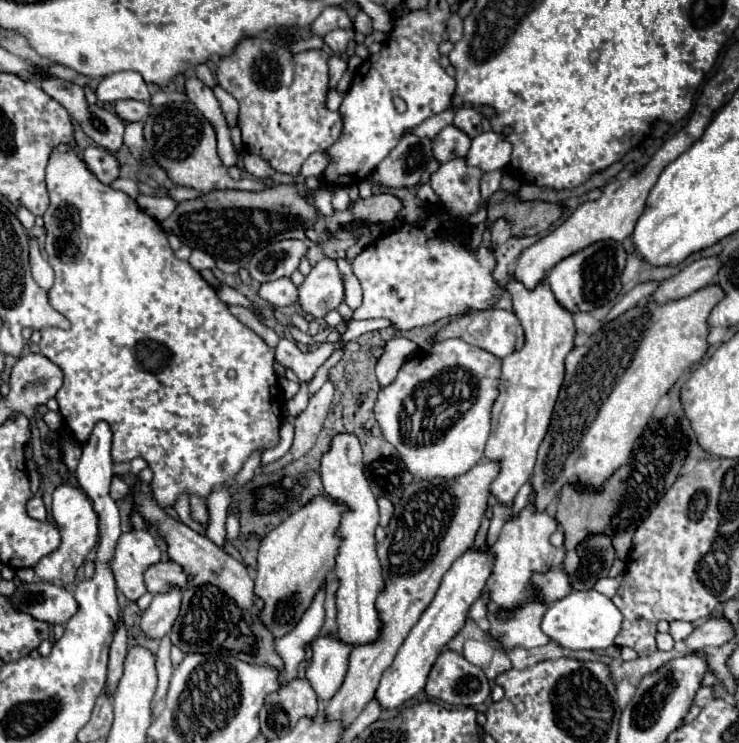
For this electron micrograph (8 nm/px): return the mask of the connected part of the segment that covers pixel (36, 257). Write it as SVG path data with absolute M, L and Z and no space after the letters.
M36 239L30 241L30 269L32 269L34 281L36 281L42 289L48 291L48 289L52 287L52 283L54 283L54 271L52 271L52 267L50 267L50 263L42 259Z

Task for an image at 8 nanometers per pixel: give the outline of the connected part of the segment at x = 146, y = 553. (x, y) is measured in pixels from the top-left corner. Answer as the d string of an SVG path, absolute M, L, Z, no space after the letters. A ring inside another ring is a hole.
M128 531L118 539L112 571L118 589L130 599L138 601L146 593L144 571L160 561L160 547L148 531Z

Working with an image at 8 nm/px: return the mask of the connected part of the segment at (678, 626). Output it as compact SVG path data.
M672 621L670 623L670 635L674 641L684 641L694 629L694 623L686 623L686 621Z

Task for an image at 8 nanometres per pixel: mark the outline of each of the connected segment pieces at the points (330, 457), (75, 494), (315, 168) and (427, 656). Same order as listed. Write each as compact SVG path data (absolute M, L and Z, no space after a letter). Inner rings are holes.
M342 433L332 439L330 451L324 453L322 457L320 477L326 495L334 503L346 507L336 531L340 539L340 549L334 567L334 575L340 581L336 591L338 639L346 645L368 645L380 637L382 629L382 621L376 611L376 597L384 591L384 579L380 561L376 557L376 537L374 537L374 529L378 525L378 505L364 475L360 441L354 435Z
M68 483L60 485L54 491L54 503L52 503L52 517L56 521L56 527L60 531L60 545L56 551L52 551L50 555L42 557L38 561L38 565L34 567L36 575L44 581L56 583L60 581L60 585L72 585L74 577L76 577L76 569L84 563L86 555L96 547L98 543L98 515L92 509L92 503L88 501L88 497L80 491L70 487Z
M312 153L312 155L304 161L304 167L300 169L300 175L302 175L302 177L322 175L326 163L328 163L328 157L326 157L324 153Z
M468 549L462 557L458 557L454 561L454 565L442 577L436 597L432 599L428 609L422 613L420 621L412 627L410 635L406 637L398 655L394 657L394 663L384 671L378 691L376 691L376 701L380 703L380 709L386 709L386 711L396 709L396 707L404 705L406 701L414 699L424 689L428 671L432 669L436 655L464 627L468 609L480 597L490 573L492 573L492 553L490 551L480 553L480 551Z

